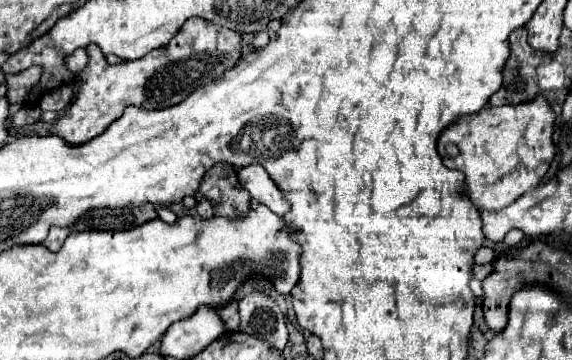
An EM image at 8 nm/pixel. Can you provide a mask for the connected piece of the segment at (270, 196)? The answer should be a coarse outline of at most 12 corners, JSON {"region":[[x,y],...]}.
{"region":[[261,164],[237,172],[251,198],[275,214],[289,212],[281,188]]}

